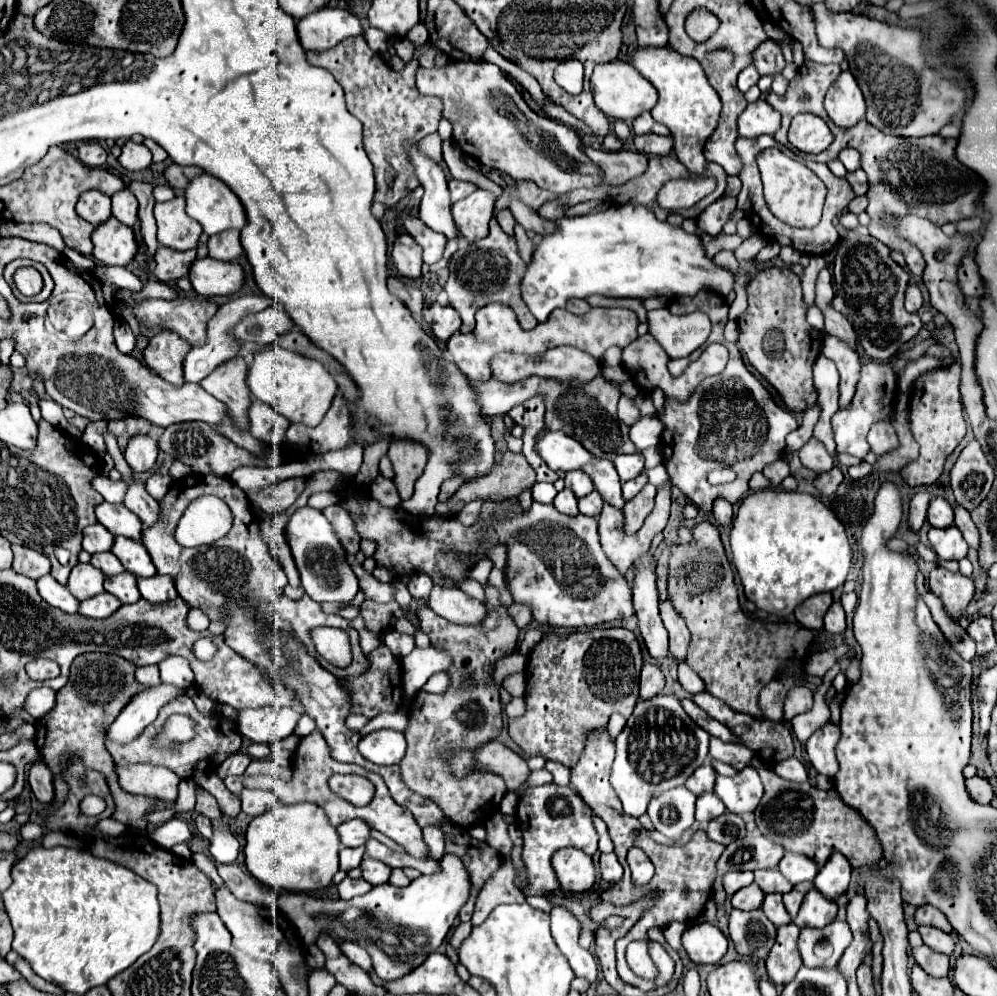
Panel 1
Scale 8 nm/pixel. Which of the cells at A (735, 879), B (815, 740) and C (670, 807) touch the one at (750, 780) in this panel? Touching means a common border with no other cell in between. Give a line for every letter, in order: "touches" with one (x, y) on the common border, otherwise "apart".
A: apart
B: apart
C: apart

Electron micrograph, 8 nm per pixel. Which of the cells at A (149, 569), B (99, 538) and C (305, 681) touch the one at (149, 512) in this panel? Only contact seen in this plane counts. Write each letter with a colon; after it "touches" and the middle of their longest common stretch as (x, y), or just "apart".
A: apart
B: apart
C: touches (157, 518)

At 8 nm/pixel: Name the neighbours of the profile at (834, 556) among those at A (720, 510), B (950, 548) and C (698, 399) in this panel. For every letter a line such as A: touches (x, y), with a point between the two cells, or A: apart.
A: touches (733, 516)
B: apart
C: touches (741, 499)

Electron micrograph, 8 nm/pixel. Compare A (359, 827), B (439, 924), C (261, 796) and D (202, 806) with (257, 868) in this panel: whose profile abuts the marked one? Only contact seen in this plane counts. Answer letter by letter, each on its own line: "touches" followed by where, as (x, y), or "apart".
A: touches (338, 836)
B: touches (298, 891)
C: touches (266, 811)
D: apart

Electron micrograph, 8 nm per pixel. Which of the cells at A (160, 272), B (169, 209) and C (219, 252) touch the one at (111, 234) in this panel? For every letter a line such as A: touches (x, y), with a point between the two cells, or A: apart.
A: apart
B: apart
C: apart

